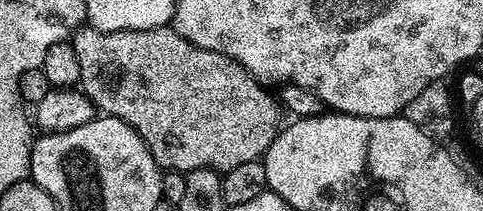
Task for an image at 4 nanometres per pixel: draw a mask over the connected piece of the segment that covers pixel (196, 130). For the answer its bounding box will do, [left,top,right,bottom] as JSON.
[72,26,279,174]

